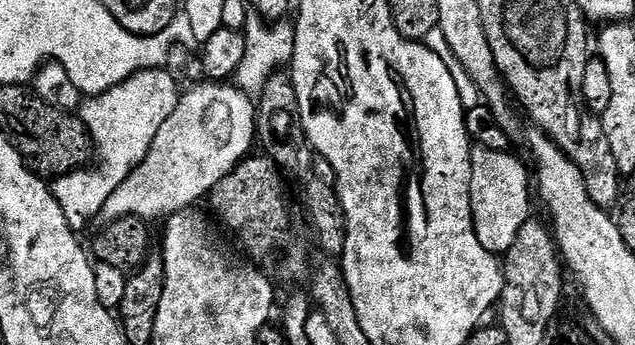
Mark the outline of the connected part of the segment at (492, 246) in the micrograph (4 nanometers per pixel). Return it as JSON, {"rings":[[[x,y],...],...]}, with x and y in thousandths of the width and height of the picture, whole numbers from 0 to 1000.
{"rings":[[[745,429],[740,519],[743,643],[753,704],[778,739],[798,733],[816,670],[822,670],[822,646],[835,638],[831,603],[838,594],[838,571],[831,562],[831,501],[835,513],[835,490],[806,443],[792,443],[787,432]]]}

